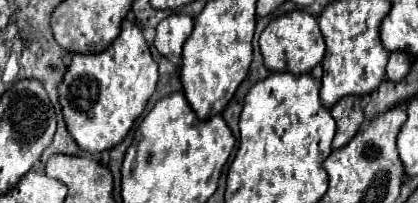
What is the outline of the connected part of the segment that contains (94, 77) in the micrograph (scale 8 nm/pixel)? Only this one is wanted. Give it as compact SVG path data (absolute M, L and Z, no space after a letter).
M124 20L120 36L100 54L74 54L60 84L60 104L68 132L86 152L110 150L124 140L134 120L146 108L156 90L158 64L138 24Z

